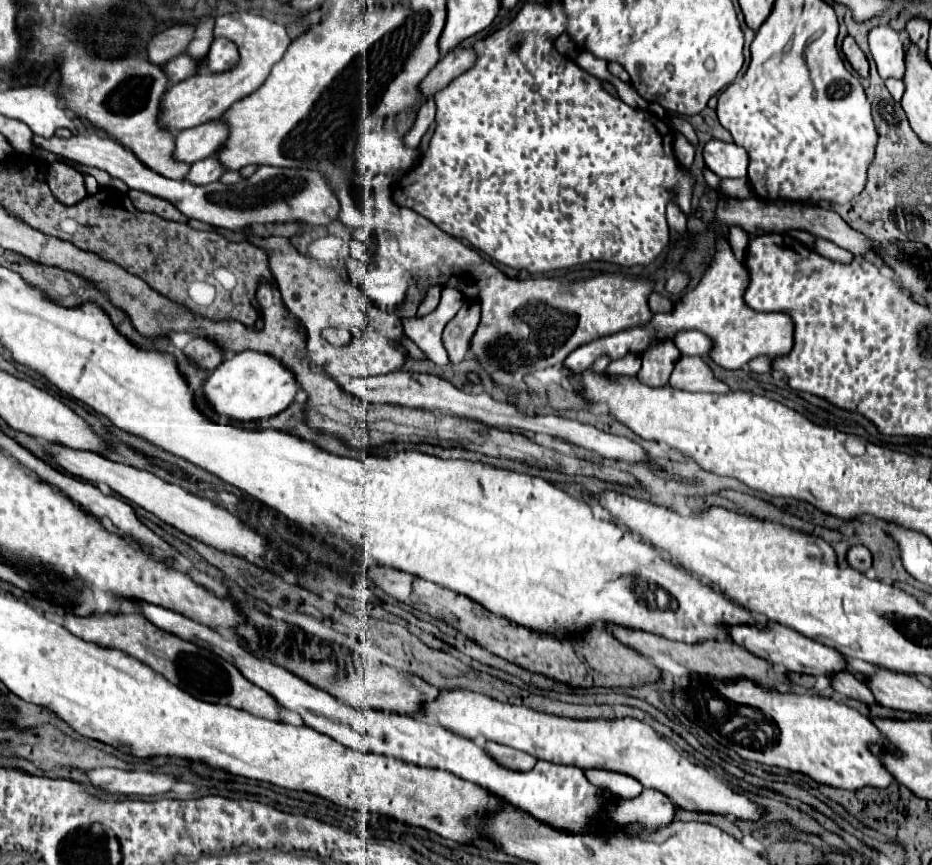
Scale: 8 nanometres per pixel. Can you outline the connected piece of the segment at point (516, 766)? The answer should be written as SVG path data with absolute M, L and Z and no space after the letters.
M487 741L485 743L485 751L491 755L491 759L495 763L499 763L501 767L513 769L513 771L529 771L537 763L537 759L533 755L523 753L523 751L517 751L517 749L507 747L507 745L493 743L493 741Z

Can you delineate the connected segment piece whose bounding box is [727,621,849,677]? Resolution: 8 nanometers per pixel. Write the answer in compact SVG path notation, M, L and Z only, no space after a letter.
M767 621L761 627L749 625L749 623L745 623L745 625L731 625L731 627L727 627L727 631L729 631L729 637L737 645L745 647L747 651L751 651L753 655L757 655L761 659L769 659L775 665L785 667L787 671L799 671L799 673L809 673L809 675L819 677L819 675L831 675L835 671L849 669L835 649L831 649L827 645L821 645L821 643L817 643L817 641L797 633L797 631L793 631L793 629L785 627L785 625L777 625L773 621Z

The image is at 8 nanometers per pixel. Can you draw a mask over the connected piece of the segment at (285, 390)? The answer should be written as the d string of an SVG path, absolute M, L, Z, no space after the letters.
M241 351L227 357L209 375L203 391L217 413L237 421L253 421L267 419L287 409L295 401L299 383L293 371L289 371L277 357L259 351Z

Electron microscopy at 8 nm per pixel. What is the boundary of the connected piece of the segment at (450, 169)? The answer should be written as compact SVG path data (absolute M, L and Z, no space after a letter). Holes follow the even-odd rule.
M527 3L517 19L507 25L501 31L495 31L483 41L475 43L477 51L477 63L467 73L459 75L449 83L449 87L441 89L437 95L433 95L437 105L435 115L435 135L429 143L429 149L423 153L421 163L415 165L411 171L407 171L397 187L393 199L417 211L419 215L431 219L439 229L449 233L451 237L465 239L473 249L489 255L493 261L499 261L503 265L509 265L513 269L527 269L529 273L547 273L555 269L569 269L581 263L589 263L591 259L611 261L619 263L623 267L631 265L649 265L653 263L659 253L667 247L667 221L665 221L665 207L669 201L675 201L679 207L689 213L691 209L691 187L693 179L689 171L677 163L673 155L673 135L675 131L655 114L643 109L633 109L625 105L621 99L611 97L603 87L601 81L587 71L583 71L575 61L569 61L561 53L555 51L553 41L565 31L565 11L561 3L539 5L539 3ZM519 39L519 49L513 45Z

